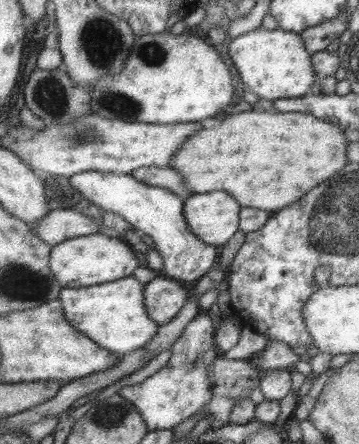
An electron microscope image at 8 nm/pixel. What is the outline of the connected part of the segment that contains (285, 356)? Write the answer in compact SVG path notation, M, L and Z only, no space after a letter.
M270 340L264 350L255 353L248 360L262 372L278 369L289 370L294 368L300 360L300 355L292 352L292 348L282 341Z

